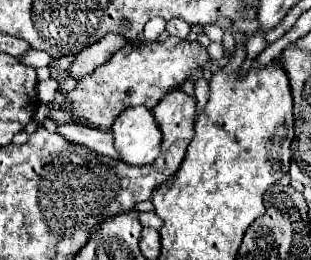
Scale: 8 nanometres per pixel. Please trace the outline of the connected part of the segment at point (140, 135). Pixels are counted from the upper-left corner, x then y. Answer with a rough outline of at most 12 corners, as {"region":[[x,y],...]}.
{"region":[[124,110],[114,148],[130,166],[156,160],[162,144],[152,110]]}

